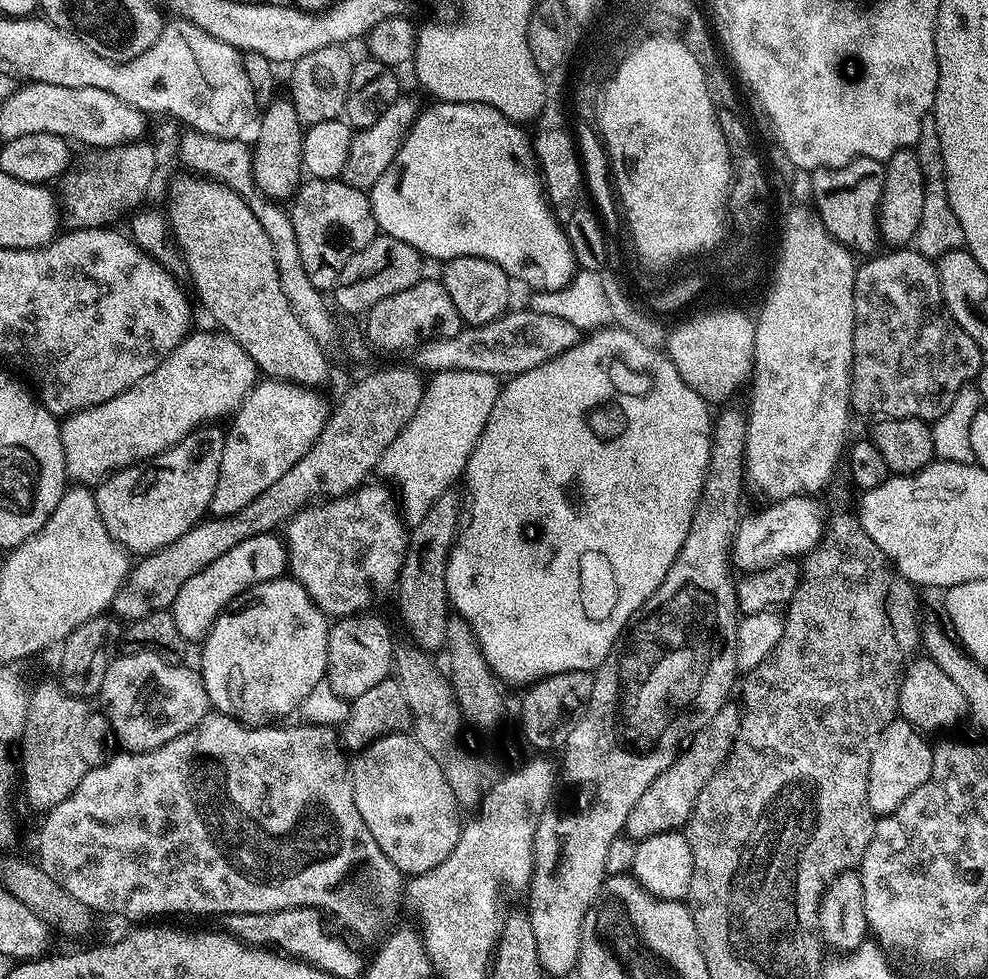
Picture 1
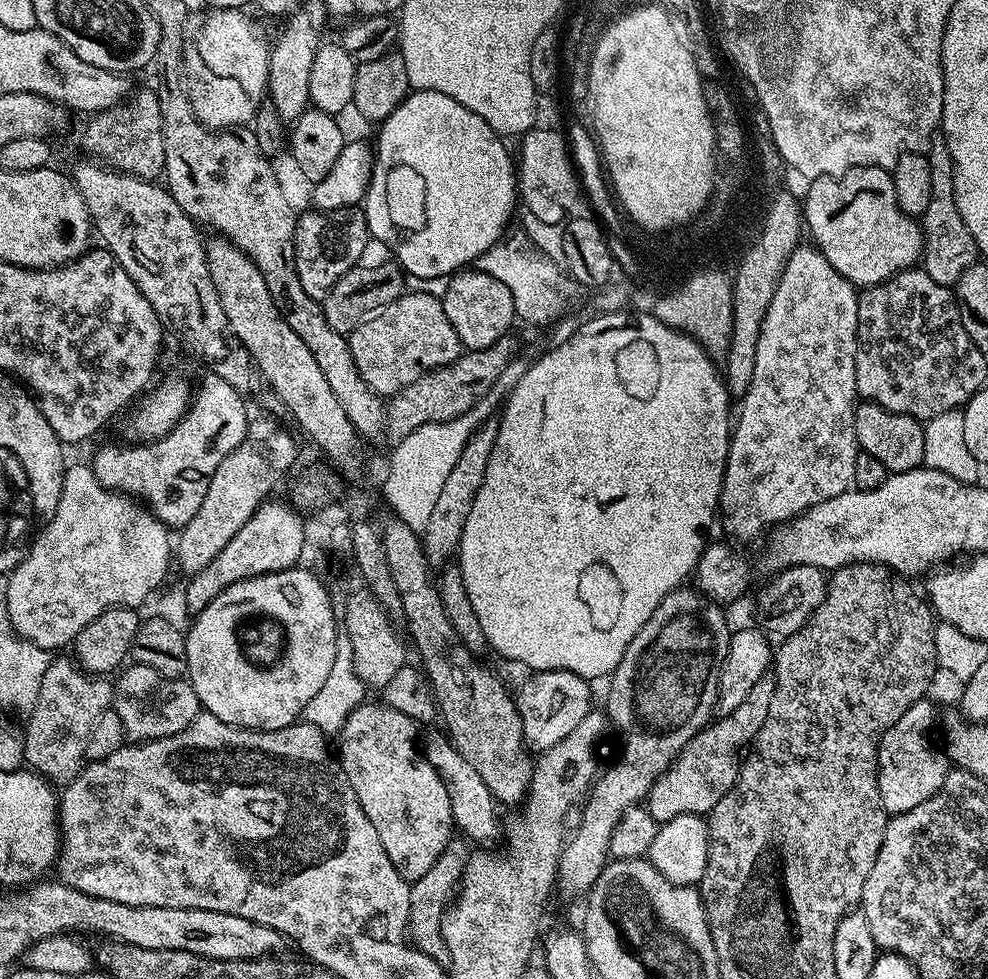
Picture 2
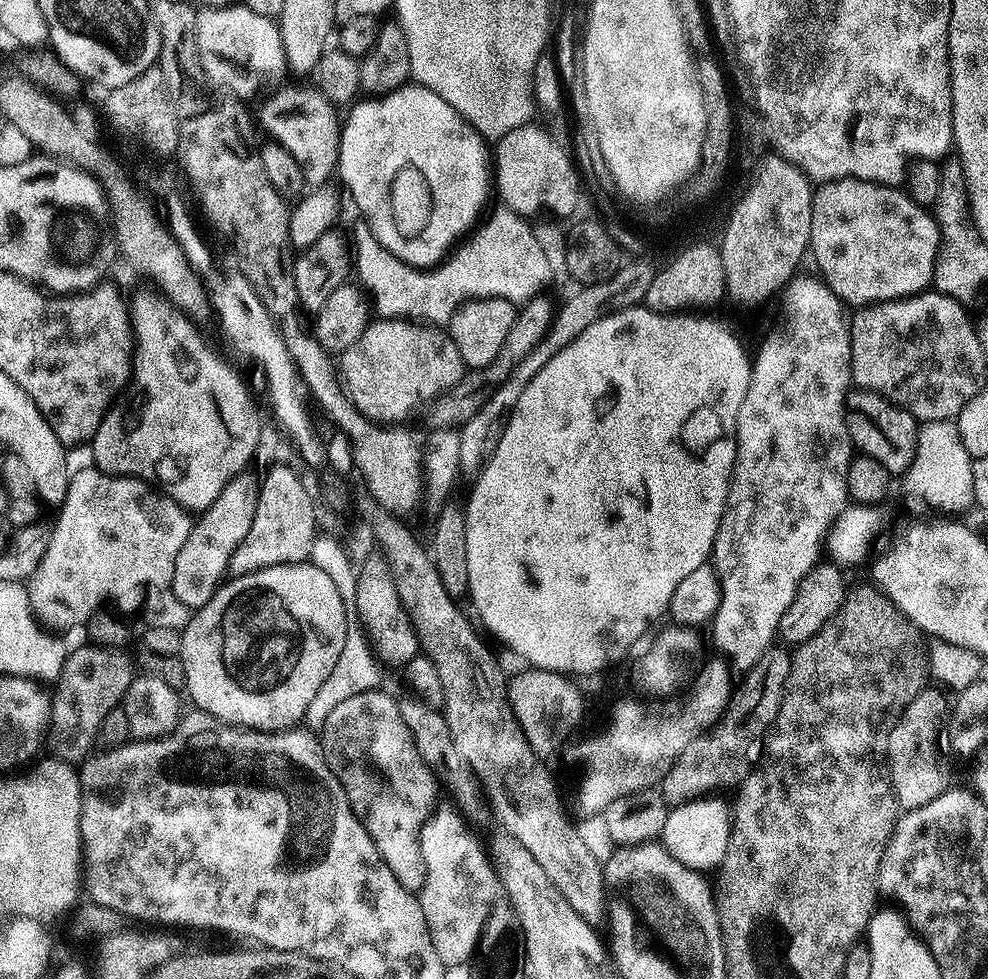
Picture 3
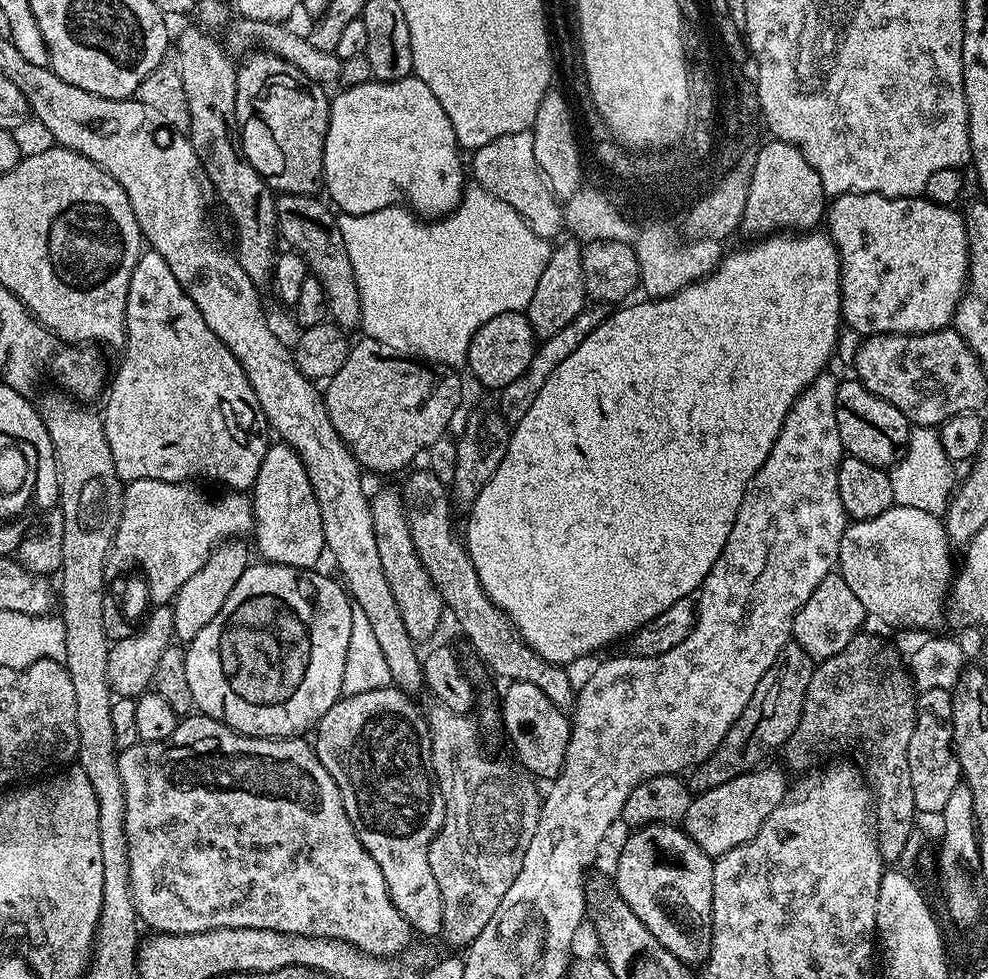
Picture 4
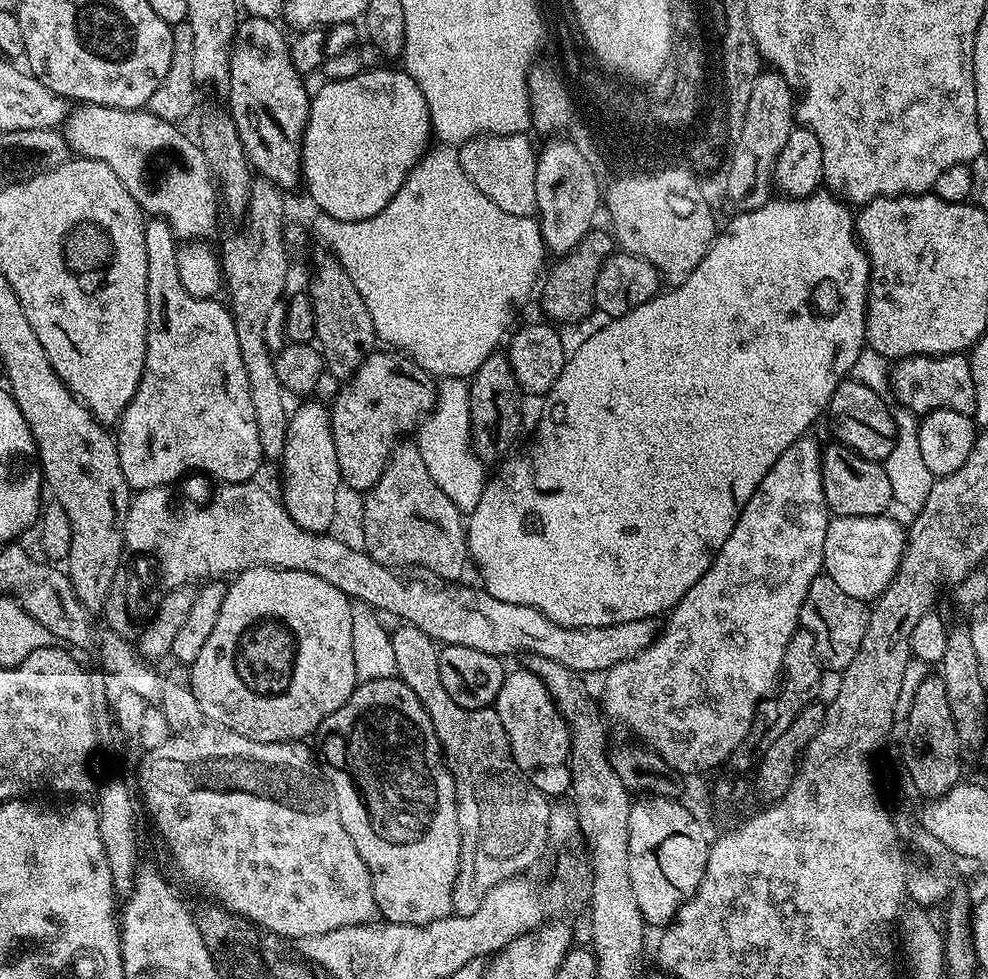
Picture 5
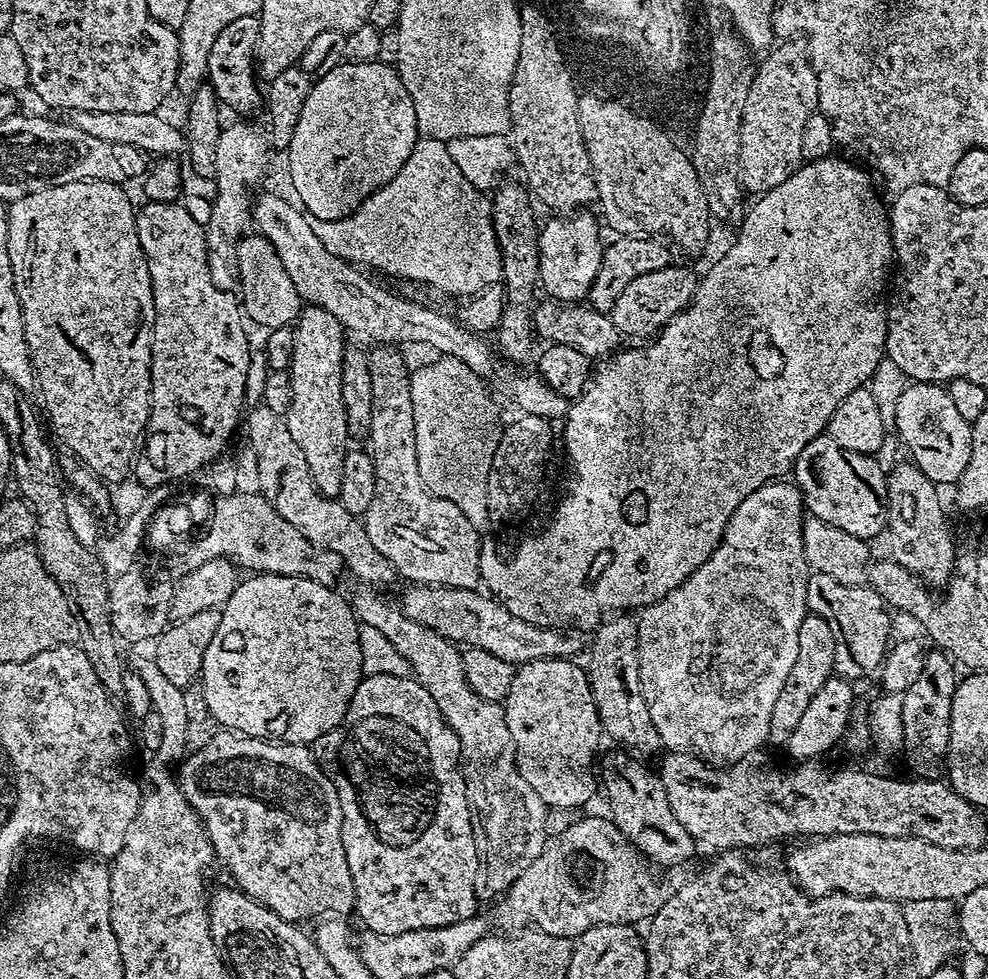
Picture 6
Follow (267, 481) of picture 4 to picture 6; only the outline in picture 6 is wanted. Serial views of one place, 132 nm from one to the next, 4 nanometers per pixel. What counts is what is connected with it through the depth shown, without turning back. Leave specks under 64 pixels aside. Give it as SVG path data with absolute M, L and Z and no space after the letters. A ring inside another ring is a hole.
M305 307L295 321L294 358L290 375L294 402L286 417L290 434L310 466L316 489L324 496L339 497L344 453L349 451L346 411L342 402L342 358L346 351L346 329L333 314L317 307Z

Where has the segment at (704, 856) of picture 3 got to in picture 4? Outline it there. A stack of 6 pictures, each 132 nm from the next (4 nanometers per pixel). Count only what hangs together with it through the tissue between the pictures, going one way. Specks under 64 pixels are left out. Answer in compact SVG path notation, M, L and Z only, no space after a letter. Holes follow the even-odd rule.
M757 766L750 772L743 772L730 782L709 792L701 792L693 799L690 810L684 815L682 827L707 856L721 856L734 850L734 846L754 838L762 822L766 822L769 814L786 798L790 786L784 782L783 770L764 767Z

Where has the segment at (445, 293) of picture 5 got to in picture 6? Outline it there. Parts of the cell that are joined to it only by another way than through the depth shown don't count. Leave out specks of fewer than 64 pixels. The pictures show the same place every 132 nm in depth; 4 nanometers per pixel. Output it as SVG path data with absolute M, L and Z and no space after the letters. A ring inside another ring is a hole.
M429 136L417 139L414 150L410 150L410 158L406 158L406 166L394 174L394 178L386 186L379 188L370 198L366 198L355 208L346 218L341 220L319 220L313 216L308 216L309 224L315 234L322 240L322 245L326 246L332 254L338 258L348 261L355 266L363 266L365 269L377 268L380 272L385 272L388 276L397 276L400 280L417 280L420 284L429 284L432 288L437 288L440 292L449 292L452 296L462 296L469 298L482 291L488 284L499 284L502 280L504 266L500 261L500 247L496 245L496 235L492 225L492 206L489 197L485 193L479 192L466 178L462 178L462 173L458 171L458 165L450 158L450 150L443 140L435 140Z

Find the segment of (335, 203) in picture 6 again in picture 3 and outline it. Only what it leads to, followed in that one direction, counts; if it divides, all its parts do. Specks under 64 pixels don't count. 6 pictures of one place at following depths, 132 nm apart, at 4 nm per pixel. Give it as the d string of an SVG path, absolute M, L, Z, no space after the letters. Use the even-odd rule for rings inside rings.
M409 82L398 90L387 92L385 96L361 99L359 102L353 103L347 109L347 112L343 117L340 129L338 176L344 179L344 184L348 187L348 192L352 195L352 200L356 203L357 210L365 216L361 217L366 221L368 227L372 229L372 232L375 233L380 244L390 250L390 254L394 254L399 260L405 260L406 263L421 270L427 270L439 264L453 251L457 241L467 237L473 231L478 217L485 211L484 203L488 200L488 188L490 192L490 148L485 137L474 131L462 118L462 114L458 114L458 110L454 110L454 106L450 106L450 102L446 102L446 98L438 98L438 94L434 94L434 90L415 82Z

